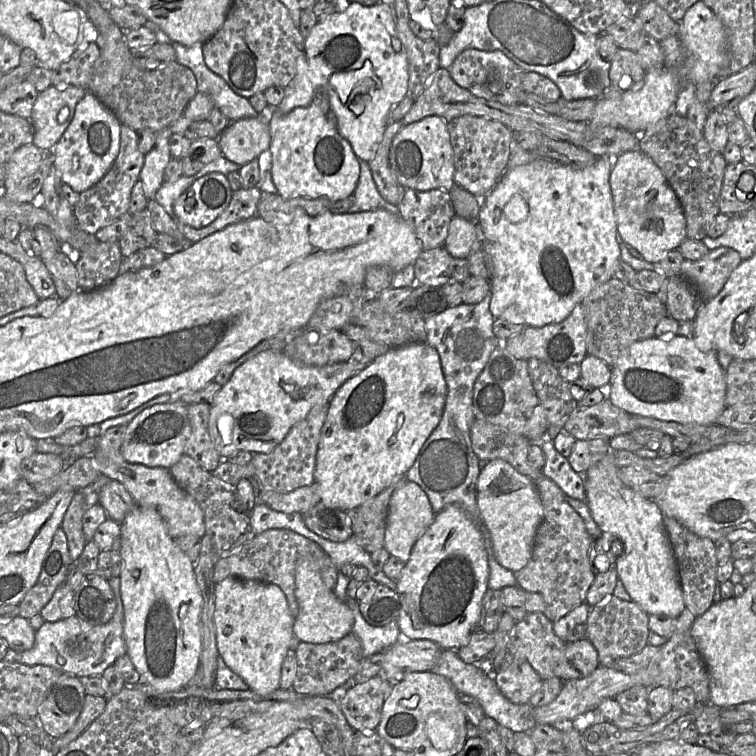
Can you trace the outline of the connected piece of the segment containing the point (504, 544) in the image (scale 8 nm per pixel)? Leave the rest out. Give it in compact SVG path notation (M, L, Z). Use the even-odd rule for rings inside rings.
M494 459L482 462L476 488L476 501L483 524L491 534L495 559L503 567L518 572L530 561L535 536L544 519L544 508L535 482L508 462Z

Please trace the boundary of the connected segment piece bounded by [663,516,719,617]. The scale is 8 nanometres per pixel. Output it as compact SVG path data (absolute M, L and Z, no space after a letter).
M664 516L663 521L673 548L685 606L696 617L700 616L714 604L713 598L719 566L715 542L694 534L674 518Z

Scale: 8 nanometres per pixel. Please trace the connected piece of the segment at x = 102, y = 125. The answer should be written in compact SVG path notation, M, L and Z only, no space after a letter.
M87 92L76 105L71 123L53 148L54 166L62 183L80 194L101 180L118 155L121 125L94 94Z

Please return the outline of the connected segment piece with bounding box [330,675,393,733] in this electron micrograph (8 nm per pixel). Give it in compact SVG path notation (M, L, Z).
M378 675L348 689L347 686L341 688L330 695L339 702L349 725L362 733L376 732L393 684Z

